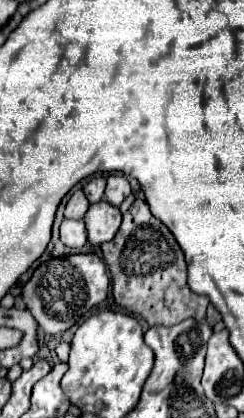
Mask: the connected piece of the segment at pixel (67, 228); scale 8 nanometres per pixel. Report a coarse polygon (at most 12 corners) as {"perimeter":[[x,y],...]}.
{"perimeter":[[63,219],[61,241],[71,249],[87,243],[85,223]]}

